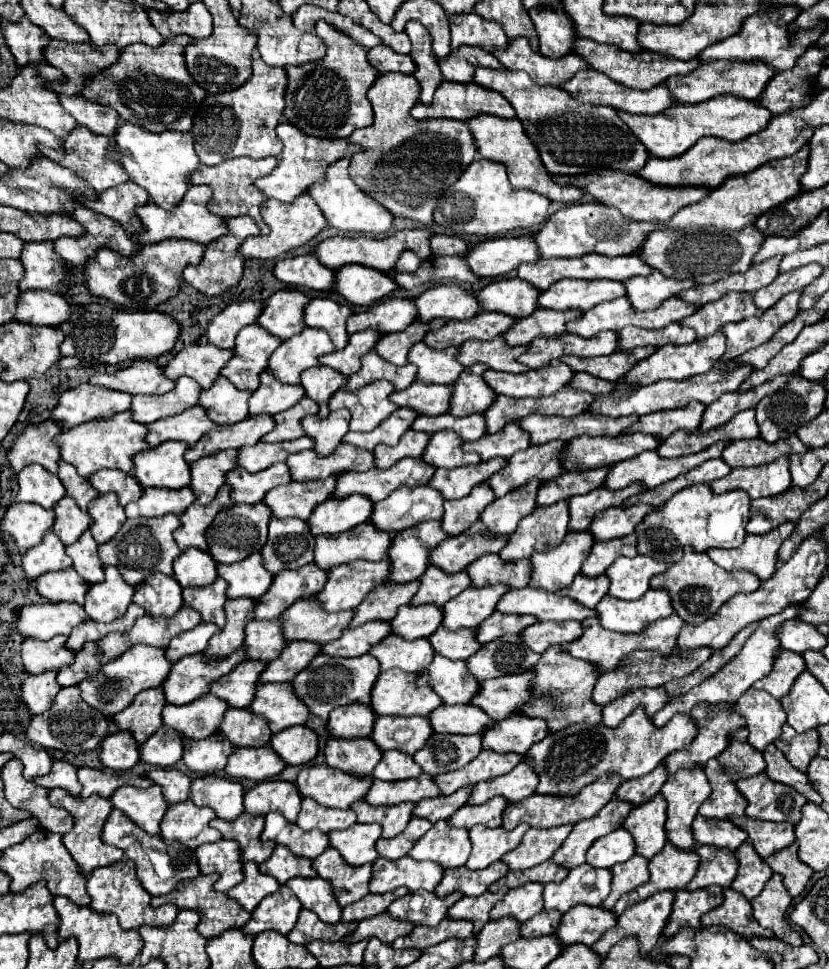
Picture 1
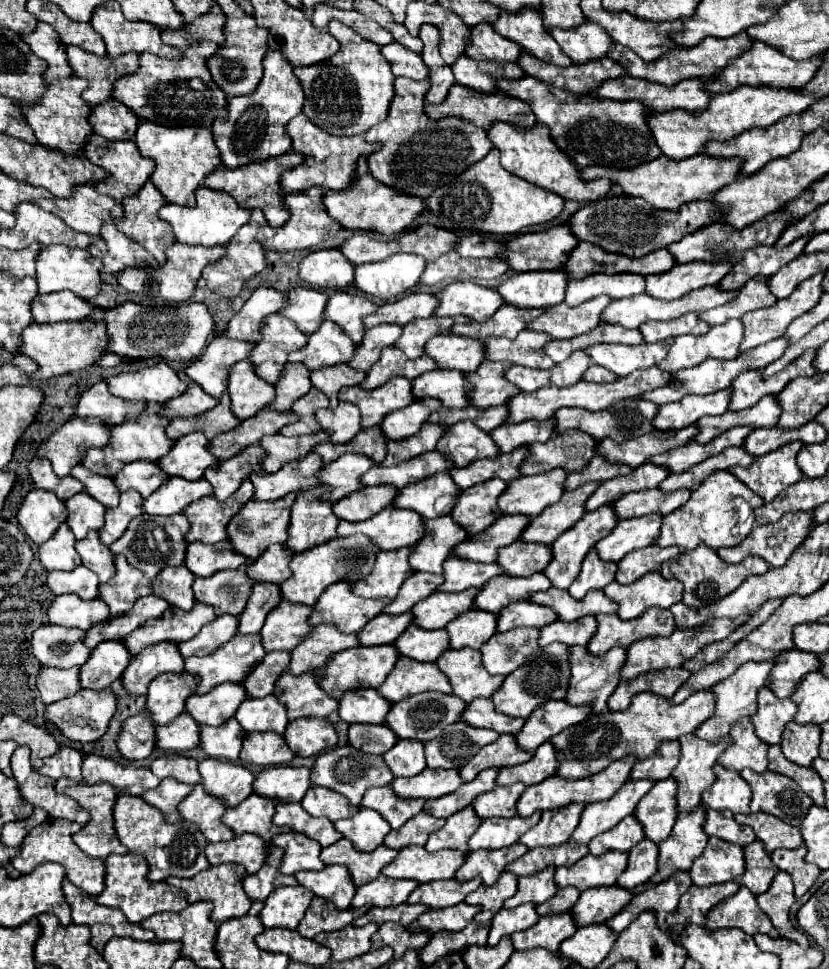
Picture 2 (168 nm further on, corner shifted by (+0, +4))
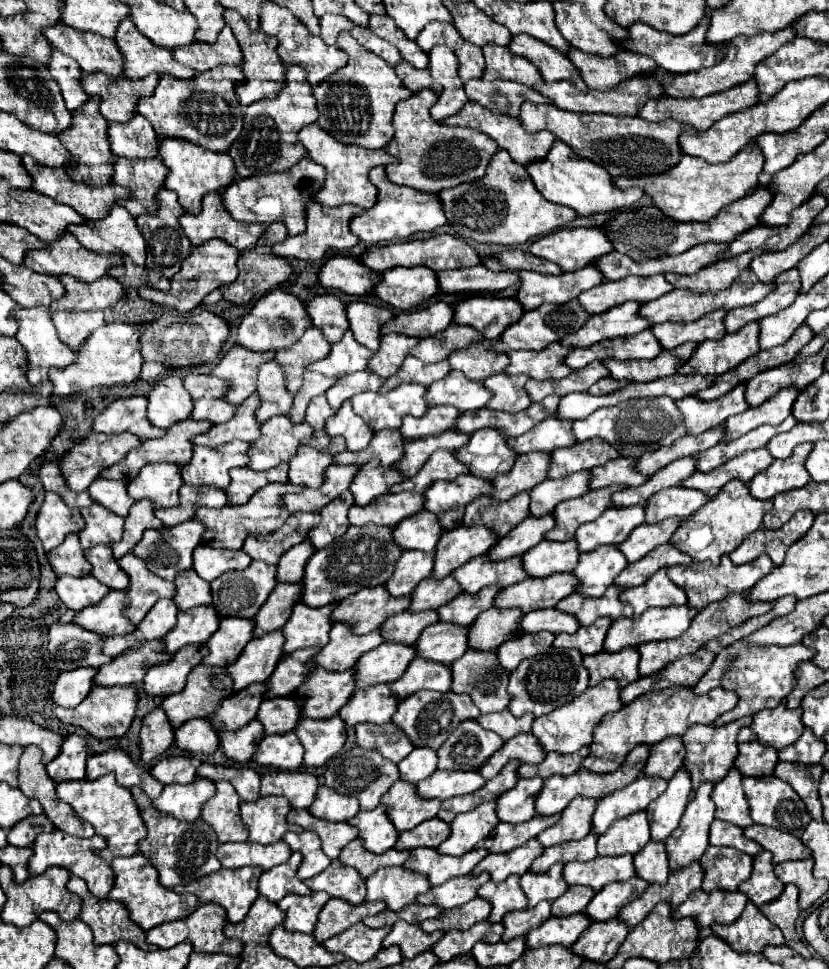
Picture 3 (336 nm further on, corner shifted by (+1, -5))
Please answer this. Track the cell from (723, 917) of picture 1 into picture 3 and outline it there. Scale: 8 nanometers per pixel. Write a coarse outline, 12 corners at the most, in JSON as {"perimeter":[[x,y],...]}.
{"perimeter":[[749,902],[713,934],[739,952],[781,946],[783,934]]}

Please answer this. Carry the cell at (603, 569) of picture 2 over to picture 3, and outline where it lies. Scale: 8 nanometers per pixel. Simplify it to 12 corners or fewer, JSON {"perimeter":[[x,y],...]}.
{"perimeter":[[615,546],[581,554],[577,592],[603,596],[625,566]]}

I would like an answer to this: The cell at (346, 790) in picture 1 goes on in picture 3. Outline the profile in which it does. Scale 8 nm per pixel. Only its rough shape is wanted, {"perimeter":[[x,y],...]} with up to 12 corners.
{"perimeter":[[359,746],[337,754],[327,788],[373,810],[399,780],[397,766]]}

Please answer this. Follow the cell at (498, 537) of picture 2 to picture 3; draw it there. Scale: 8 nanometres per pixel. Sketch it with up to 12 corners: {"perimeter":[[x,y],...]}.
{"perimeter":[[553,516],[525,518],[485,556],[507,560],[539,544]]}

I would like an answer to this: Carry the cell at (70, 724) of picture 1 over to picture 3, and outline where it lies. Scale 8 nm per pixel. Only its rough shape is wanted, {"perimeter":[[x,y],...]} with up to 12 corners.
{"perimeter":[[95,686],[77,708],[57,706],[63,724],[97,740],[129,730],[135,686]]}

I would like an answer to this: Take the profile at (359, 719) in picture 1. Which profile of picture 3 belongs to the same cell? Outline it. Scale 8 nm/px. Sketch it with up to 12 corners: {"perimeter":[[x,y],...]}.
{"perimeter":[[387,684],[357,688],[339,710],[347,726],[387,724],[399,700]]}

